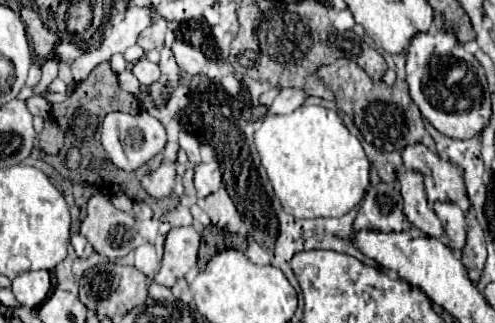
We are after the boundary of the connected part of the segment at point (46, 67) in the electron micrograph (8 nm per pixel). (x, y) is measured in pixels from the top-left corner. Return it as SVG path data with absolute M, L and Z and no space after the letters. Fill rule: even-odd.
M56 58L47 59L42 65L42 78L40 83L33 88L33 94L42 93L46 87L57 77L58 75L58 60Z

